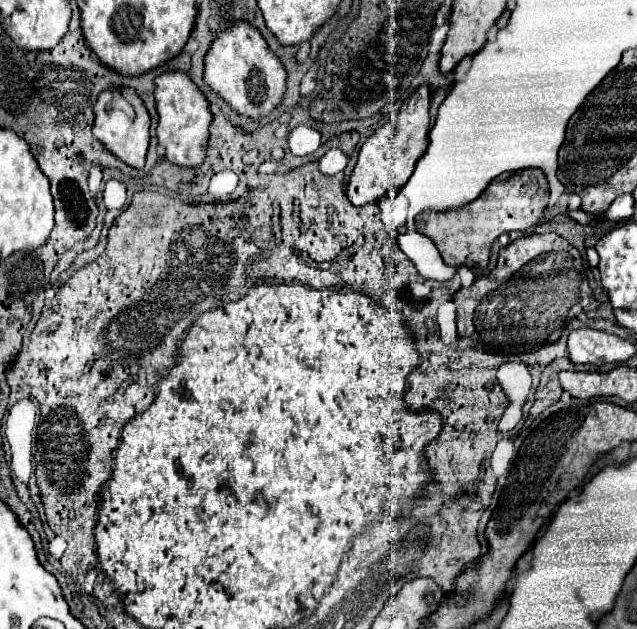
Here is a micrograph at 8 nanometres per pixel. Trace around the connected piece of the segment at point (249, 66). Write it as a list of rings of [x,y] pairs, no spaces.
[[[234,24],[212,42],[206,56],[204,82],[218,98],[228,102],[236,114],[260,120],[282,104],[286,92],[286,70],[278,58],[272,56],[266,40],[256,28],[250,24]]]

